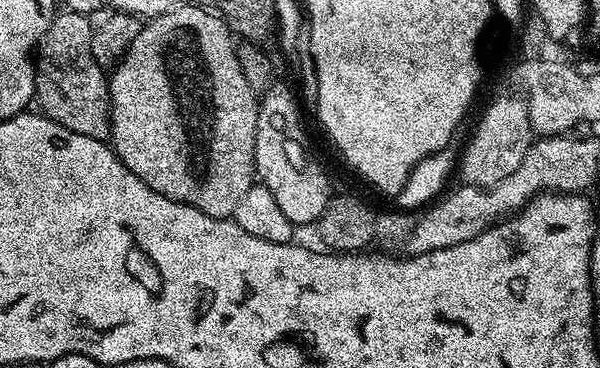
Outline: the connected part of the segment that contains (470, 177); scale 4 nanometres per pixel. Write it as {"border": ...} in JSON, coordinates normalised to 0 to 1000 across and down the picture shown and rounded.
{"border":[[[867,264],[862,274],[828,277],[822,296],[810,288],[802,304],[803,323],[798,326],[777,410],[770,424],[767,418],[768,492],[780,505],[813,508],[840,489],[840,478],[853,478],[853,467],[867,457],[867,435],[873,435],[887,383],[887,356],[875,264]]]}

